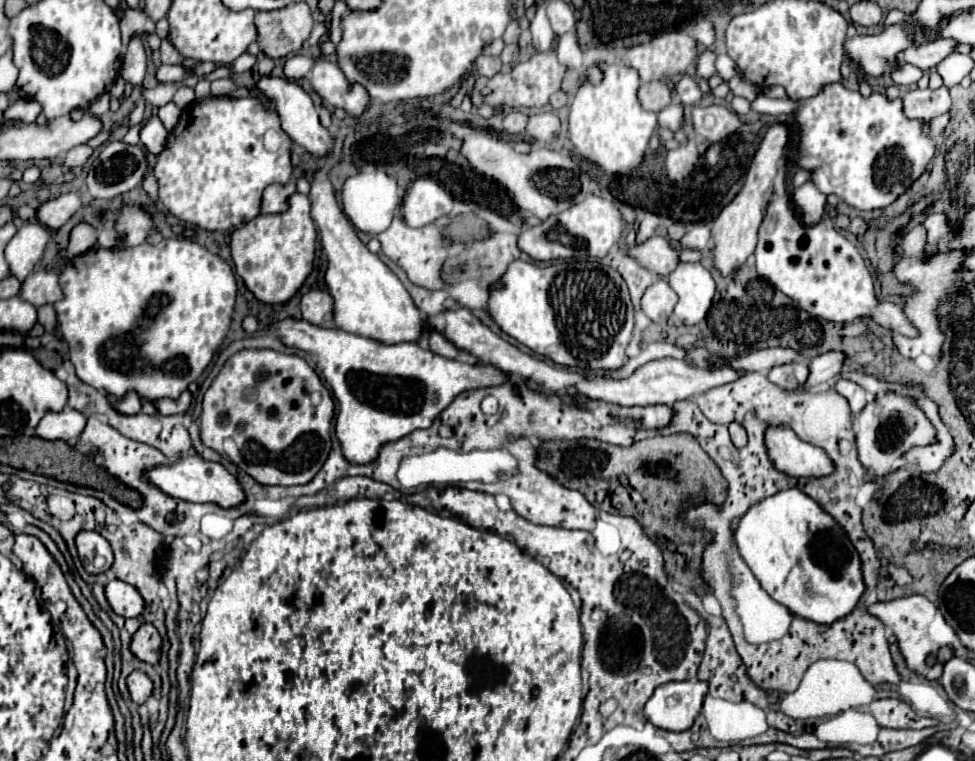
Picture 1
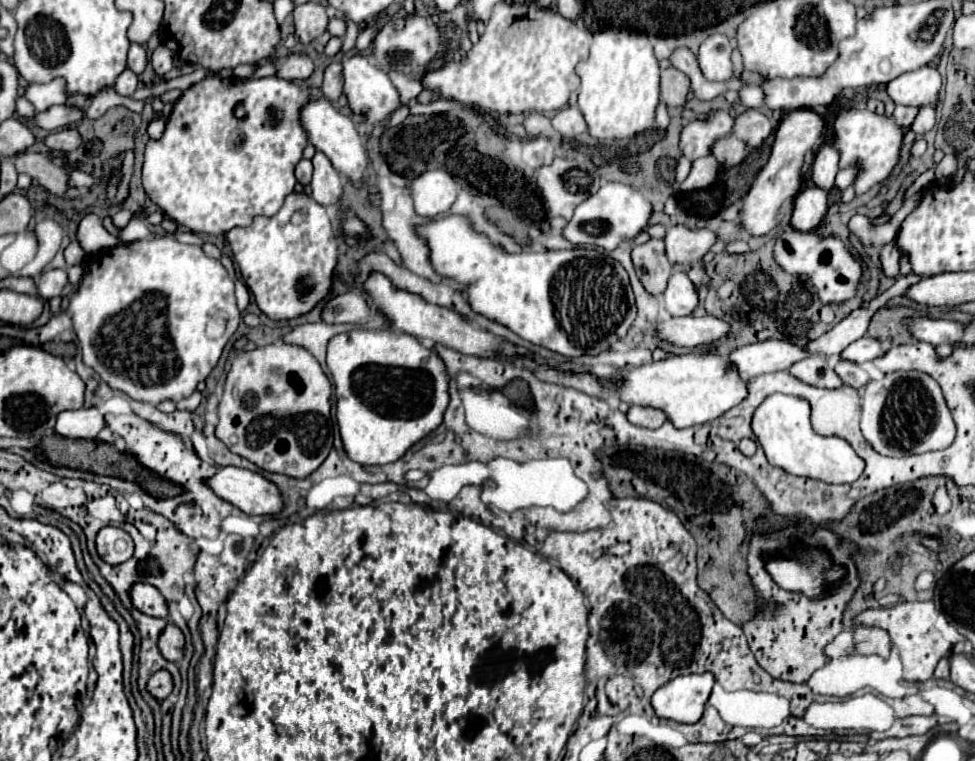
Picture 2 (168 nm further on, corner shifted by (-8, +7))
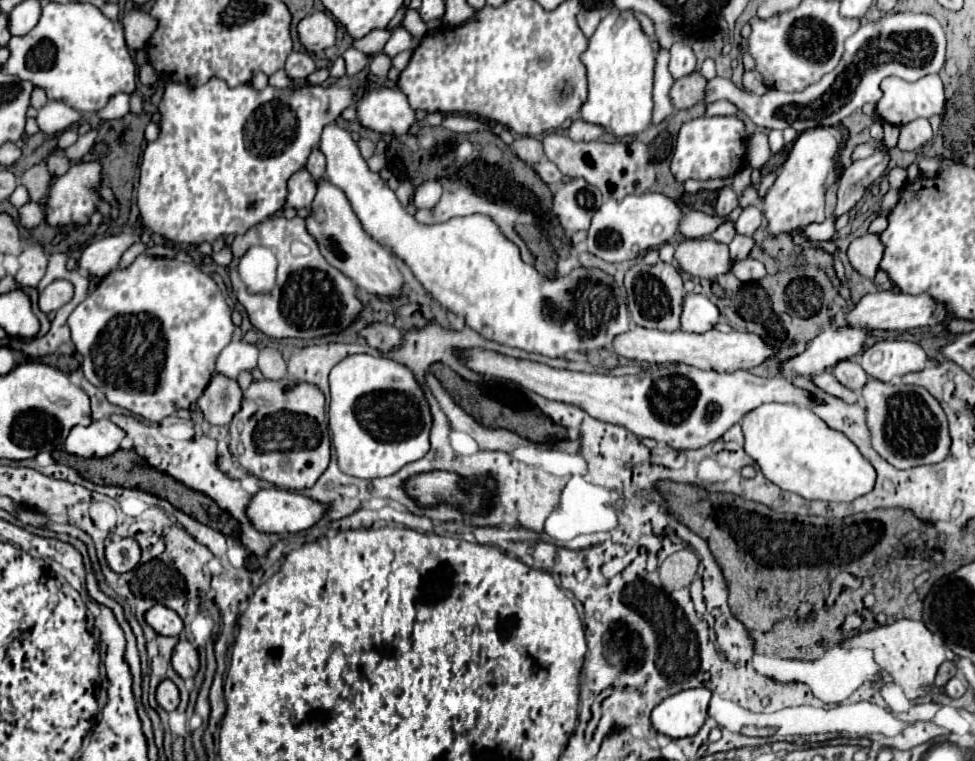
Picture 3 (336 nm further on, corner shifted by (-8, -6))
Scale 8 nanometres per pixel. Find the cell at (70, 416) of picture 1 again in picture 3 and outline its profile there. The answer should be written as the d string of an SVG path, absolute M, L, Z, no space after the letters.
M108 418L94 420L90 426L72 428L66 438L66 452L80 458L104 458L120 448L126 432Z

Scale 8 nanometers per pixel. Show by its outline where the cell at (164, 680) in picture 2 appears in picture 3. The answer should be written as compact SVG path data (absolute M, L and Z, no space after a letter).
M164 680L158 690L156 690L156 702L166 710L166 712L172 712L178 708L180 704L180 694L178 694L178 688L172 680Z

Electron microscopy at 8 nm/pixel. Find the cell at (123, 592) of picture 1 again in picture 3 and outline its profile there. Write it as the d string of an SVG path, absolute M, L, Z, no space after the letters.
M156 604L146 612L146 622L162 636L178 636L184 630L182 618L162 604Z

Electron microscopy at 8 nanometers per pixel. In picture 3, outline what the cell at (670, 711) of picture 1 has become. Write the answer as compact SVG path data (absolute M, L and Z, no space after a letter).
M692 688L668 696L652 710L652 726L670 738L694 736L706 720L708 702L708 688Z

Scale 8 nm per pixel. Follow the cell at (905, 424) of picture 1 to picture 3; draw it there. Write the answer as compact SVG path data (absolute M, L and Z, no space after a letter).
M868 380L864 384L862 396L866 400L866 420L872 436L872 446L894 468L904 470L920 464L936 464L948 456L948 420L930 392L908 384L886 384L880 380Z

